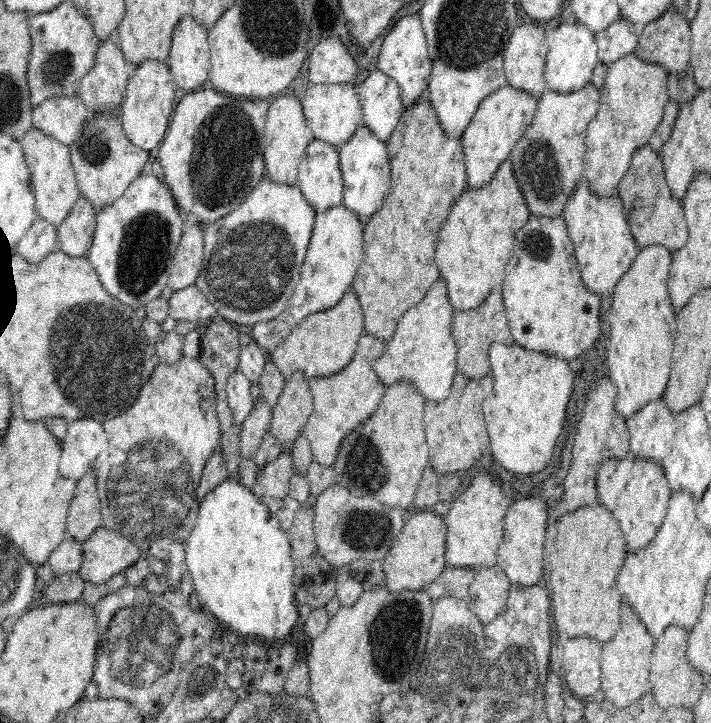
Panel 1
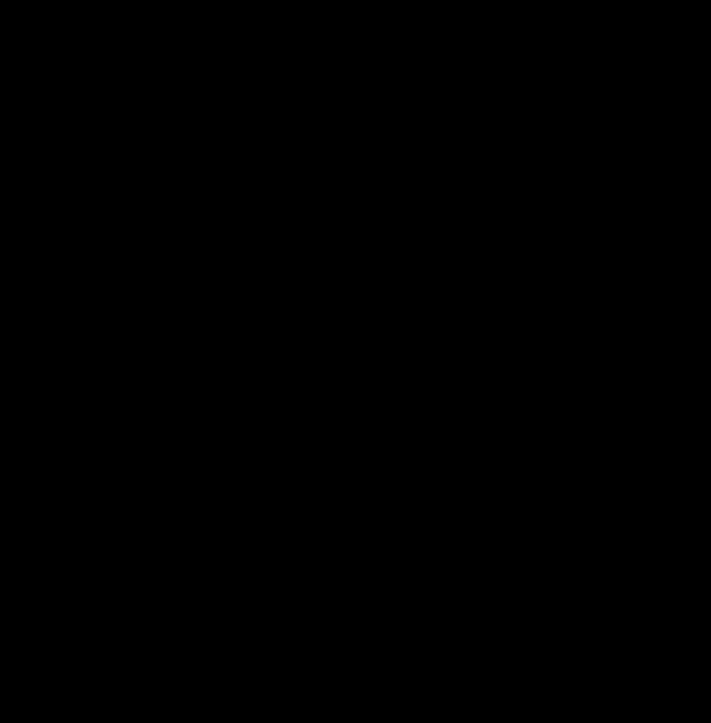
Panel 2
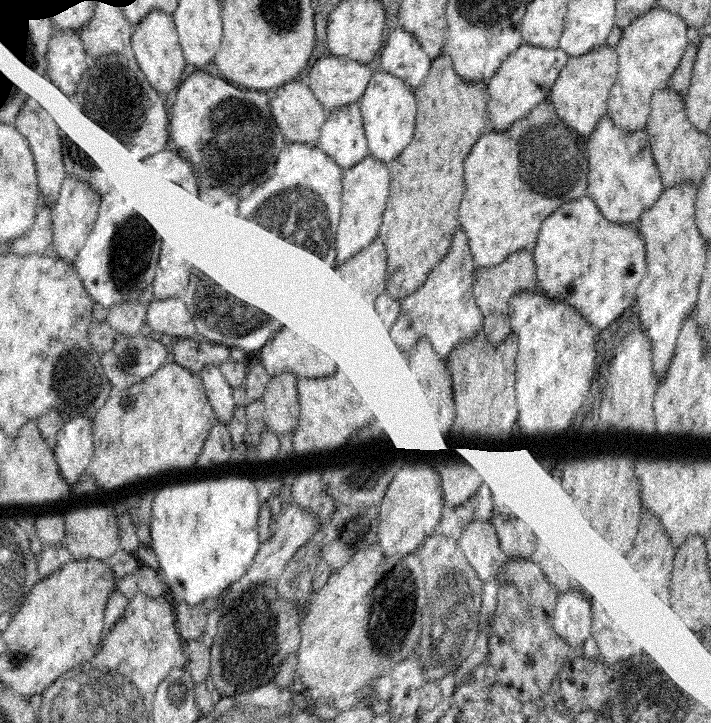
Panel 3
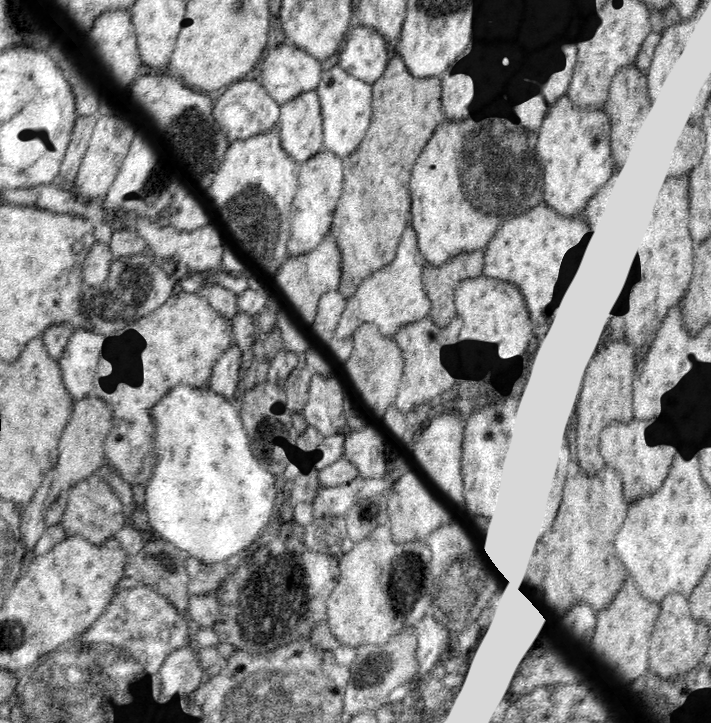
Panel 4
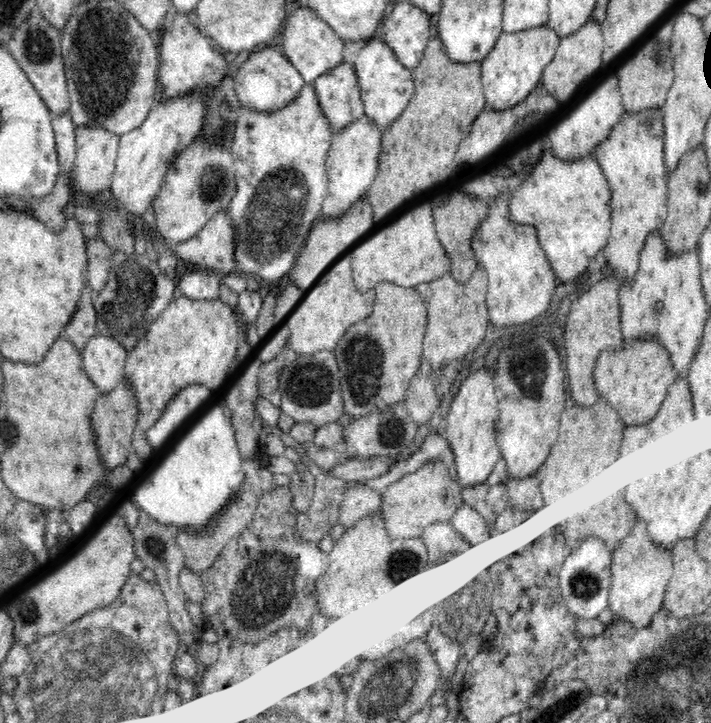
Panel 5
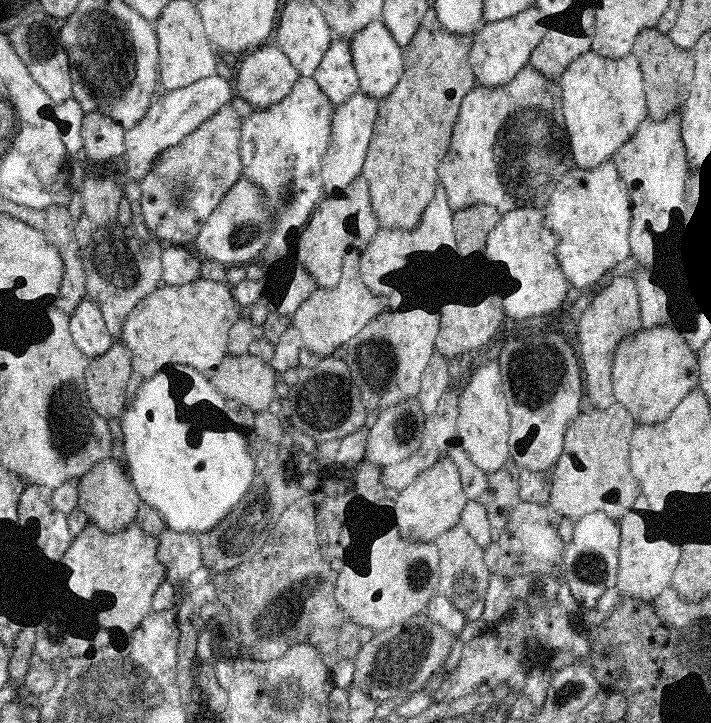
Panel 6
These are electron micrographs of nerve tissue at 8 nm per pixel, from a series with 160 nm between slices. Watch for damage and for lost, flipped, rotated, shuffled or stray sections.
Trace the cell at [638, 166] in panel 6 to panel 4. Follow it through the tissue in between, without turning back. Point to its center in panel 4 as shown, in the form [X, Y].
[664, 254]

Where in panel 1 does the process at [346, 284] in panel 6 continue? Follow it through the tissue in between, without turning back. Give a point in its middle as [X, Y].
[344, 401]

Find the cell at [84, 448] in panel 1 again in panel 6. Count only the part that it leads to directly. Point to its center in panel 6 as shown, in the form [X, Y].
[90, 334]

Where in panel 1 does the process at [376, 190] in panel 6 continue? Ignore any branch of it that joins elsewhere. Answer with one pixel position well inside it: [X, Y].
[429, 170]

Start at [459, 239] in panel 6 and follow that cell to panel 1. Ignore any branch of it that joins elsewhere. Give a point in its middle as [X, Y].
[474, 330]

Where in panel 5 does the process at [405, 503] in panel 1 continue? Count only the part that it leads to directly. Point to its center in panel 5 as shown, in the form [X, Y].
[377, 358]

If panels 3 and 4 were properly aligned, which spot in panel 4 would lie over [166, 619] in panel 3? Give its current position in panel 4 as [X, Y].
[171, 596]

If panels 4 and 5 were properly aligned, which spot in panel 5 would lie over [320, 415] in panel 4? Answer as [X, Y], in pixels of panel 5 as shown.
[302, 414]

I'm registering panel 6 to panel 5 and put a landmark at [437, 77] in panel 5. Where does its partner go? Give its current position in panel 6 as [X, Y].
[426, 71]

